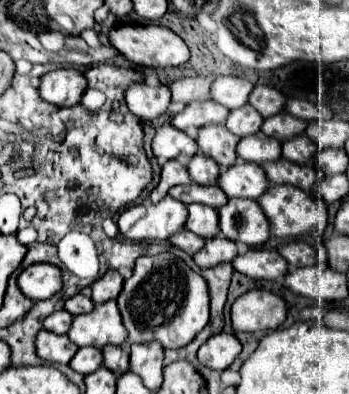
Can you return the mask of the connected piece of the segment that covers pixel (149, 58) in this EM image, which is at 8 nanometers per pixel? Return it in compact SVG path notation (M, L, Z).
M120 24L120 26L110 30L108 38L110 38L110 44L120 54L124 54L132 64L138 64L138 66L170 68L170 66L180 66L190 58L190 52L188 52L188 46L184 44L184 40L178 34L174 34L172 30L156 26L156 24L146 24L146 26L142 26L142 24Z

